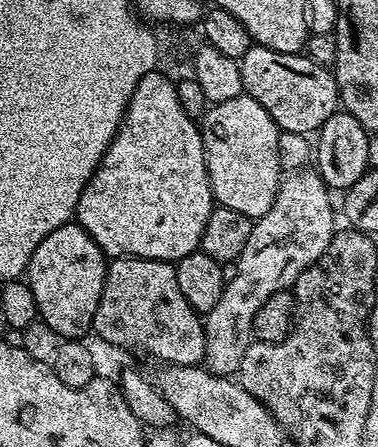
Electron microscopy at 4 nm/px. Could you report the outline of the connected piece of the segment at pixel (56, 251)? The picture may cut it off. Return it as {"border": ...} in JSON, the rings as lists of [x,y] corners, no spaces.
{"border":[[[73,221],[54,229],[34,249],[28,262],[26,282],[34,293],[36,314],[61,340],[80,339],[92,331],[94,313],[104,288],[106,256],[100,247]]]}

